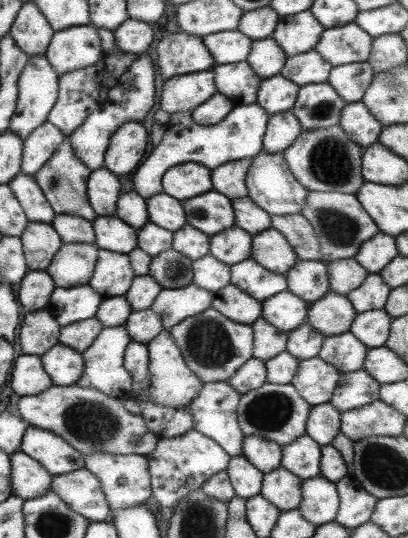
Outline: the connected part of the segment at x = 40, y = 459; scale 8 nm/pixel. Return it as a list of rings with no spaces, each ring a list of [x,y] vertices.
[[[29,426],[18,451],[37,461],[51,476],[85,468],[82,455],[47,430]]]

